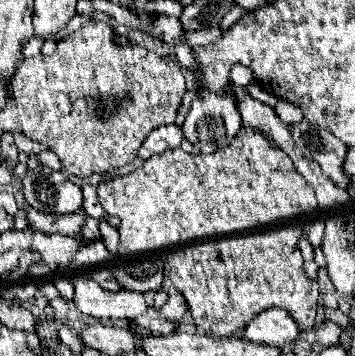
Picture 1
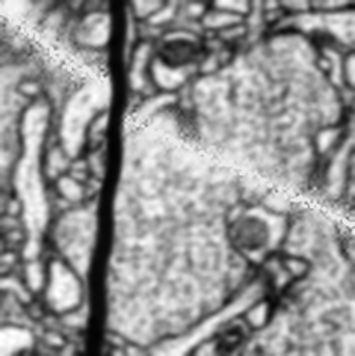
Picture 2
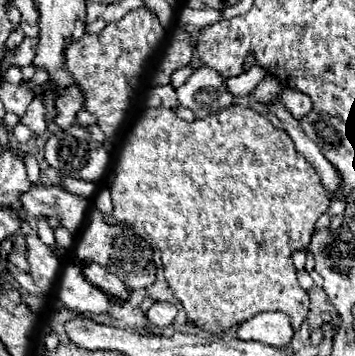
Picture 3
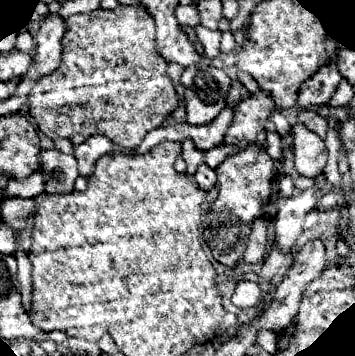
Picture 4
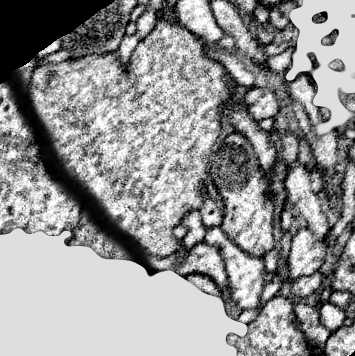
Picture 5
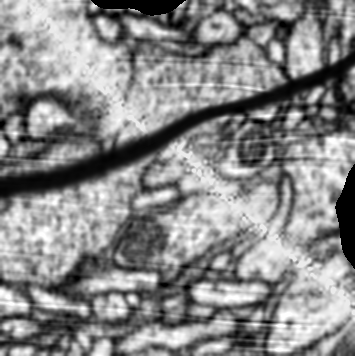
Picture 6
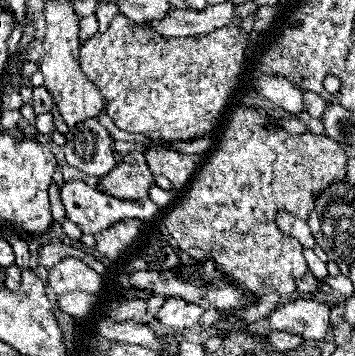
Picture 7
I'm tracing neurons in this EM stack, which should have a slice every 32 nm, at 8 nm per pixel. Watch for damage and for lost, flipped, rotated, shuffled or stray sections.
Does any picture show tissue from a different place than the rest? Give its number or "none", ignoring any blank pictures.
none

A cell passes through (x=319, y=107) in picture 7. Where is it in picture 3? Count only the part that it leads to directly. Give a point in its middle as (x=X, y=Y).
(x=296, y=102)

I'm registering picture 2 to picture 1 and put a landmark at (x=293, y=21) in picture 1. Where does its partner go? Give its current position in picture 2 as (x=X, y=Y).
(x=353, y=326)

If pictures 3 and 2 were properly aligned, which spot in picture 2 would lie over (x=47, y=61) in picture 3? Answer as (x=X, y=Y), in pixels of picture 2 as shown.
(x=283, y=20)

